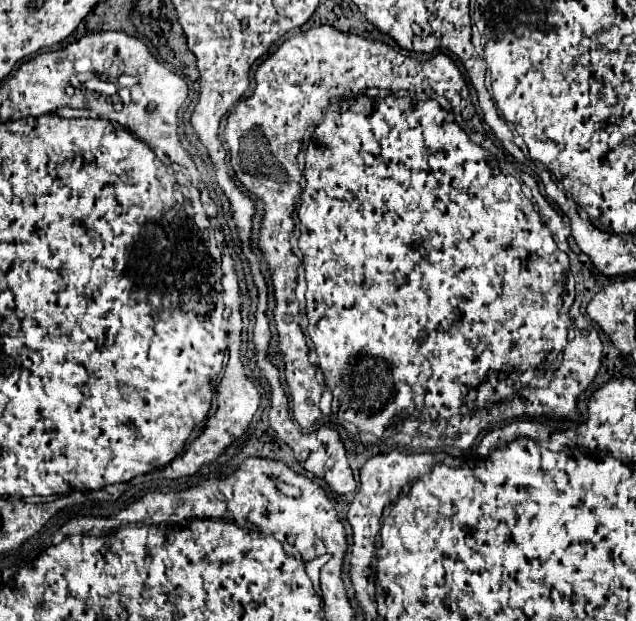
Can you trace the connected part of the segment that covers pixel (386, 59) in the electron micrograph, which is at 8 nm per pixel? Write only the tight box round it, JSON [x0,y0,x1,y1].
[225,25,471,429]

